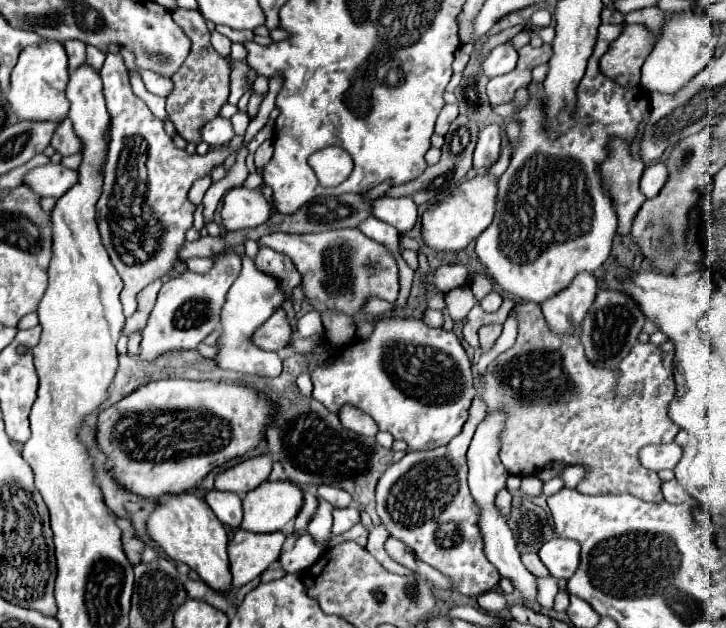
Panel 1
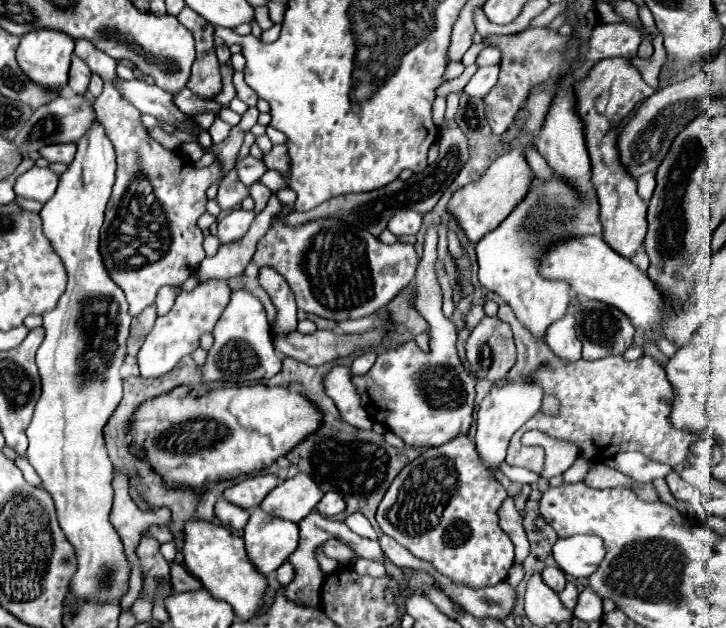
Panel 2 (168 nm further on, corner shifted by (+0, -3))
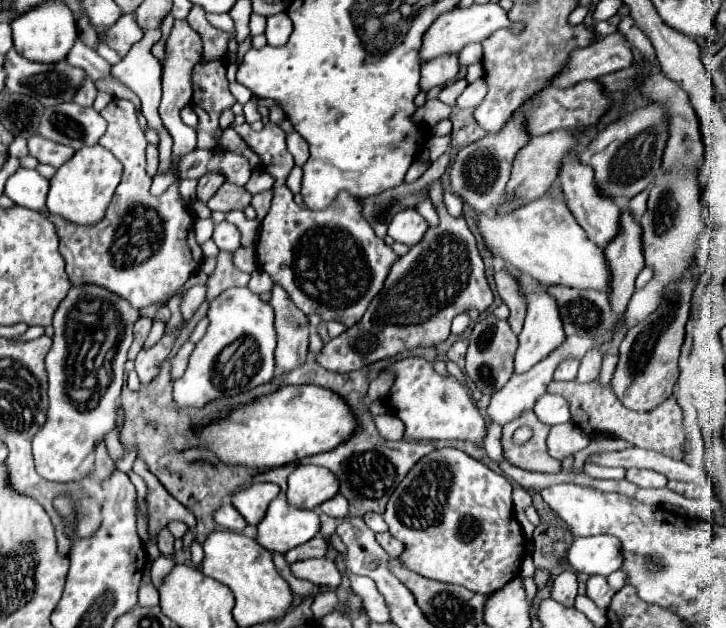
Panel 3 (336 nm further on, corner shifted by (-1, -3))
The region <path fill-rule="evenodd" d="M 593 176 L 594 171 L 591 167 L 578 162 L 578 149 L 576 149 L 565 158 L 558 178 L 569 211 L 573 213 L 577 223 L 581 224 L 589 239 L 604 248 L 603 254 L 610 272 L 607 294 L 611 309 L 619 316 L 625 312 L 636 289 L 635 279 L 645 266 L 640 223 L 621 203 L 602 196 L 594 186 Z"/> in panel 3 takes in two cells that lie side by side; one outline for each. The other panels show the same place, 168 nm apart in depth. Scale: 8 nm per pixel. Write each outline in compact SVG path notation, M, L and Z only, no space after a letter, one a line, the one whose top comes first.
M578 149L569 153L561 166L559 178L560 190L569 211L575 220L586 231L586 235L599 247L607 248L621 231L623 205L613 199L602 196L593 181L594 171L591 167L578 162Z
M623 206L621 215L621 231L611 241L607 248L604 248L603 254L605 262L609 267L610 280L608 283L608 298L611 309L614 314L620 315L625 312L625 308L631 300L631 296L635 291L635 279L639 275L641 269L645 266L645 256L642 250L641 229L638 220L632 217L631 213Z

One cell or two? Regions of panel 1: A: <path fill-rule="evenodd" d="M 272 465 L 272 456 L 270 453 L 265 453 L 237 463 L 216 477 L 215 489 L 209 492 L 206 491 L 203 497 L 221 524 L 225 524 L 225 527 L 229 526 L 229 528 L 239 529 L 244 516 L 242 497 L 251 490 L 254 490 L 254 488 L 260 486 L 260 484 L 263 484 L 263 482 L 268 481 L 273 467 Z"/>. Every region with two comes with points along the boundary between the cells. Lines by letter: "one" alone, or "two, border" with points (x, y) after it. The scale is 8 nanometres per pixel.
A: two, border (215, 489), (234, 491), (241, 498)

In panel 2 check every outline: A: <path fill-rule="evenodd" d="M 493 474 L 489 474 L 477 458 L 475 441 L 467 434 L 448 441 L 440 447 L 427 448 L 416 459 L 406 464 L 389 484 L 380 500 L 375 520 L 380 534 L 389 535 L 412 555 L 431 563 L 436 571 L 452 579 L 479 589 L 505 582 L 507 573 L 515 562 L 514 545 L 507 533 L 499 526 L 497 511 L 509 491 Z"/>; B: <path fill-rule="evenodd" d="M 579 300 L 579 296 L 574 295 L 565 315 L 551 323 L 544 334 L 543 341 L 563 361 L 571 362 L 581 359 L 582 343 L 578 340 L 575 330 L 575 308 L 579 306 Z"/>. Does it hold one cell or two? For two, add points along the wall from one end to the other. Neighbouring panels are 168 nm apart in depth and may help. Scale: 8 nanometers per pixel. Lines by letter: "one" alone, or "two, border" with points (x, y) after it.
A: one
B: one

